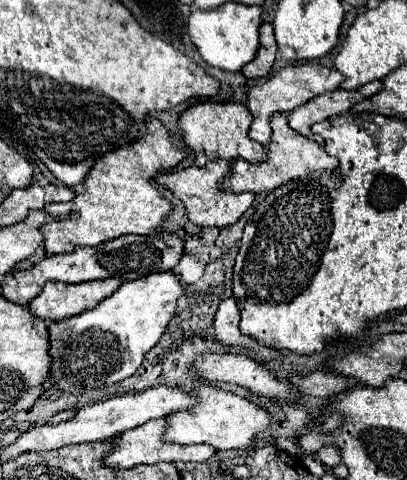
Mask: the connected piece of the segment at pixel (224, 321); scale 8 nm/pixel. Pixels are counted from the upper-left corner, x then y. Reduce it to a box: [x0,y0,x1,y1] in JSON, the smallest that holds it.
[214,298,254,348]

